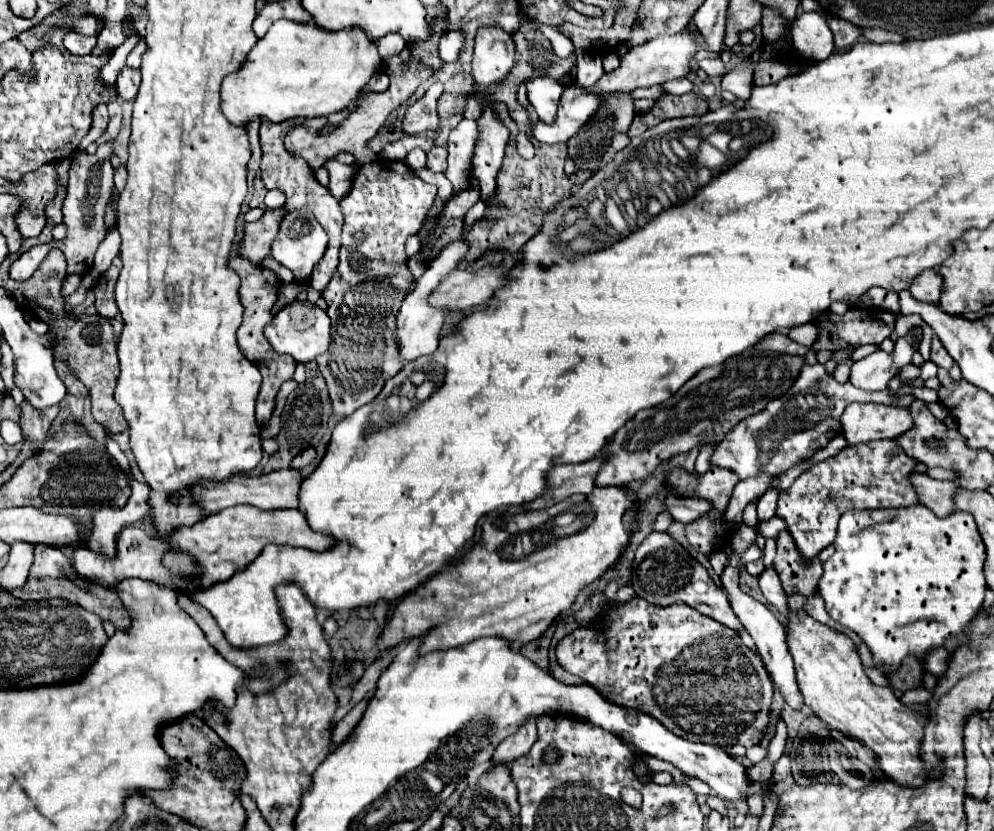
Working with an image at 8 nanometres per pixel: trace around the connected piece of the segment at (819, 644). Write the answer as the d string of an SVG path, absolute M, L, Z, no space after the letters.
M805 610L789 612L785 628L787 646L795 660L797 682L805 704L813 714L817 714L827 726L843 730L871 748L881 772L889 780L901 786L921 786L927 780L925 774L929 774L919 756L927 716L907 708L891 688L873 684L863 670L855 642L845 634L817 624L805 614Z

